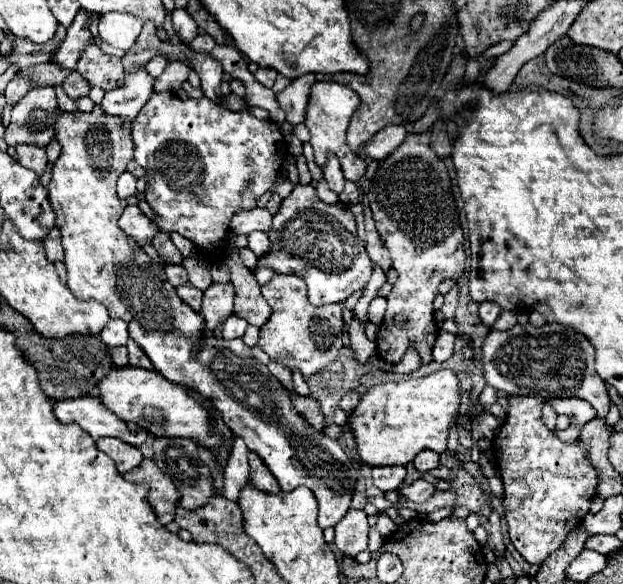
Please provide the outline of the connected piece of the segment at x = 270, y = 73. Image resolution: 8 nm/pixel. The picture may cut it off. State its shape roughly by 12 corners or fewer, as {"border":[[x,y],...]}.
{"border":[[259,68],[255,78],[271,88],[277,74],[275,68]]}

